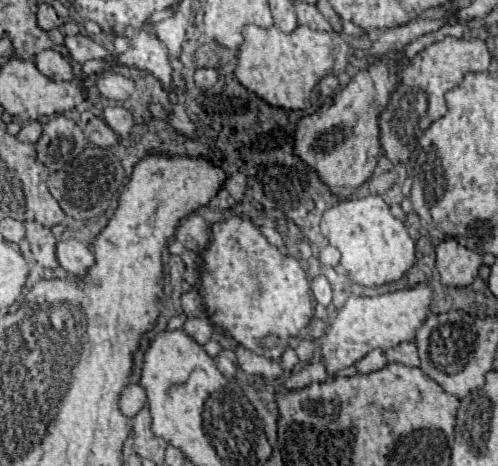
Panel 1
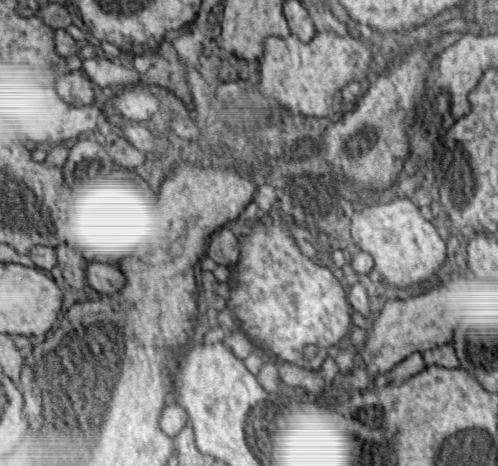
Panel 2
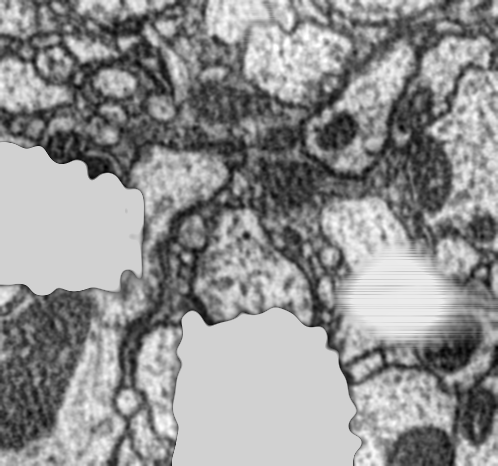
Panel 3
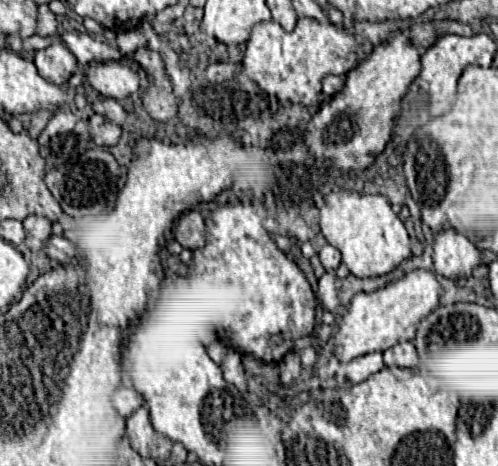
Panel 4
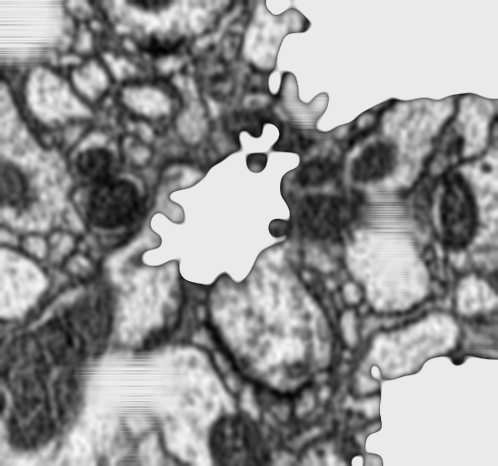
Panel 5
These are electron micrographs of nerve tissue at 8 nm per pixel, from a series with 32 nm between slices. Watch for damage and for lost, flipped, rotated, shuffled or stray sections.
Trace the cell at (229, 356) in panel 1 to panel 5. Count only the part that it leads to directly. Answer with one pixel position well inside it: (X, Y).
(248, 403)

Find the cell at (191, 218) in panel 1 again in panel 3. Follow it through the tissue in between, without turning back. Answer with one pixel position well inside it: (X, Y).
(192, 232)

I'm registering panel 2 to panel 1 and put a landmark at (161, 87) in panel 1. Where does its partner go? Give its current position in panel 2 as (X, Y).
(183, 105)

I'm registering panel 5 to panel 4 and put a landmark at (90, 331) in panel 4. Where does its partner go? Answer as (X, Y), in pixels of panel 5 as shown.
(107, 351)

